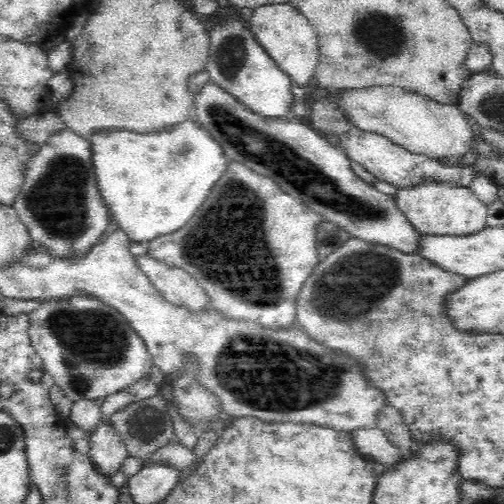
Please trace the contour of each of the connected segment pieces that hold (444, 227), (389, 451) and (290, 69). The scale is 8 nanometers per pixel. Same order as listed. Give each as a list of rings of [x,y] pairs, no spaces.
[[[434,180],[406,188],[398,188],[393,195],[396,207],[406,215],[412,226],[421,234],[426,235],[472,235],[486,228],[487,204],[478,200],[476,193],[470,188],[451,186]]]
[[[377,426],[374,428],[358,428],[358,430],[350,431],[354,447],[360,454],[364,456],[373,456],[375,462],[383,465],[396,464],[400,460],[404,460],[405,453],[394,446],[383,430]]]
[[[286,3],[264,4],[254,9],[250,26],[258,43],[295,85],[306,86],[315,76],[319,61],[319,47],[314,27],[298,9]]]

